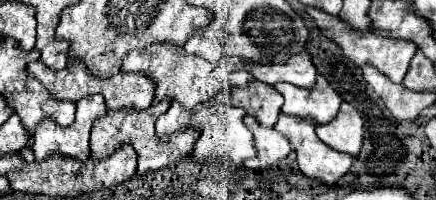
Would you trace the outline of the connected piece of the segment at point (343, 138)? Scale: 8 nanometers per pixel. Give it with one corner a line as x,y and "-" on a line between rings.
341,103
335,121
329,121
327,125
317,125
317,135
329,147
355,157
361,151
363,143
363,119
353,105

